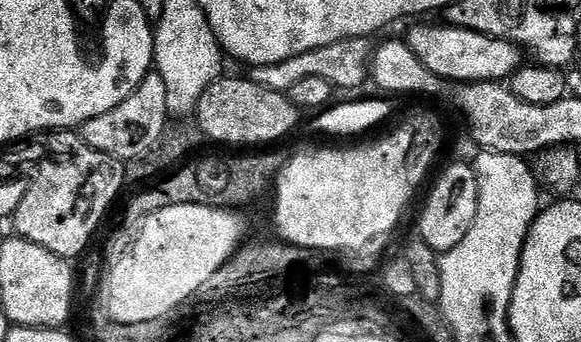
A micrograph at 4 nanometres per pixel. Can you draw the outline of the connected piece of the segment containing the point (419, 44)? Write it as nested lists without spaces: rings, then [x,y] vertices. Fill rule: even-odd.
[[[438,25],[415,26],[405,34],[405,41],[407,47],[417,56],[417,60],[421,60],[425,68],[429,68],[429,72],[433,72],[448,83],[503,82],[510,79],[511,75],[524,65],[524,51],[514,42],[485,36],[481,32],[462,30],[456,26]]]

